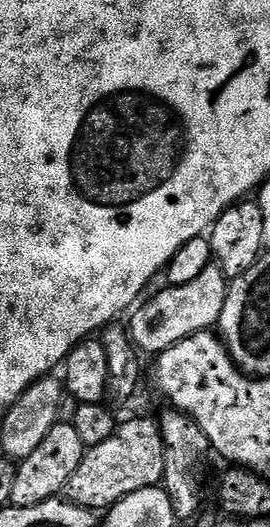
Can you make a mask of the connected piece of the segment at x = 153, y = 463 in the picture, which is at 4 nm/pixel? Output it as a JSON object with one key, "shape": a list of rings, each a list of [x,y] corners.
{"shape":[[[157,420],[151,421],[126,421],[117,426],[116,432],[108,439],[104,439],[104,443],[96,443],[89,446],[84,455],[84,459],[80,463],[80,467],[76,467],[76,475],[72,475],[72,479],[65,487],[64,493],[73,504],[79,505],[81,509],[91,511],[109,510],[111,505],[115,505],[120,499],[124,499],[128,495],[132,495],[136,491],[144,491],[162,485],[162,476],[164,475],[164,443],[162,436],[158,430]]]}

